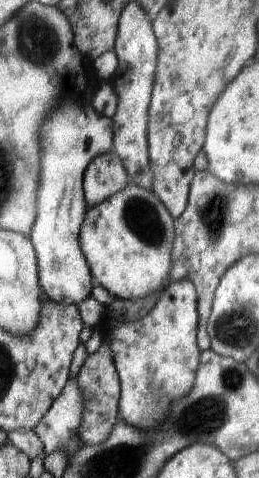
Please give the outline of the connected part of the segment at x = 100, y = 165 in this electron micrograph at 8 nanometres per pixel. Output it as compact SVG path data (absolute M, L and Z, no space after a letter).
M114 150L93 158L83 176L83 191L88 207L108 200L128 184L126 169Z

